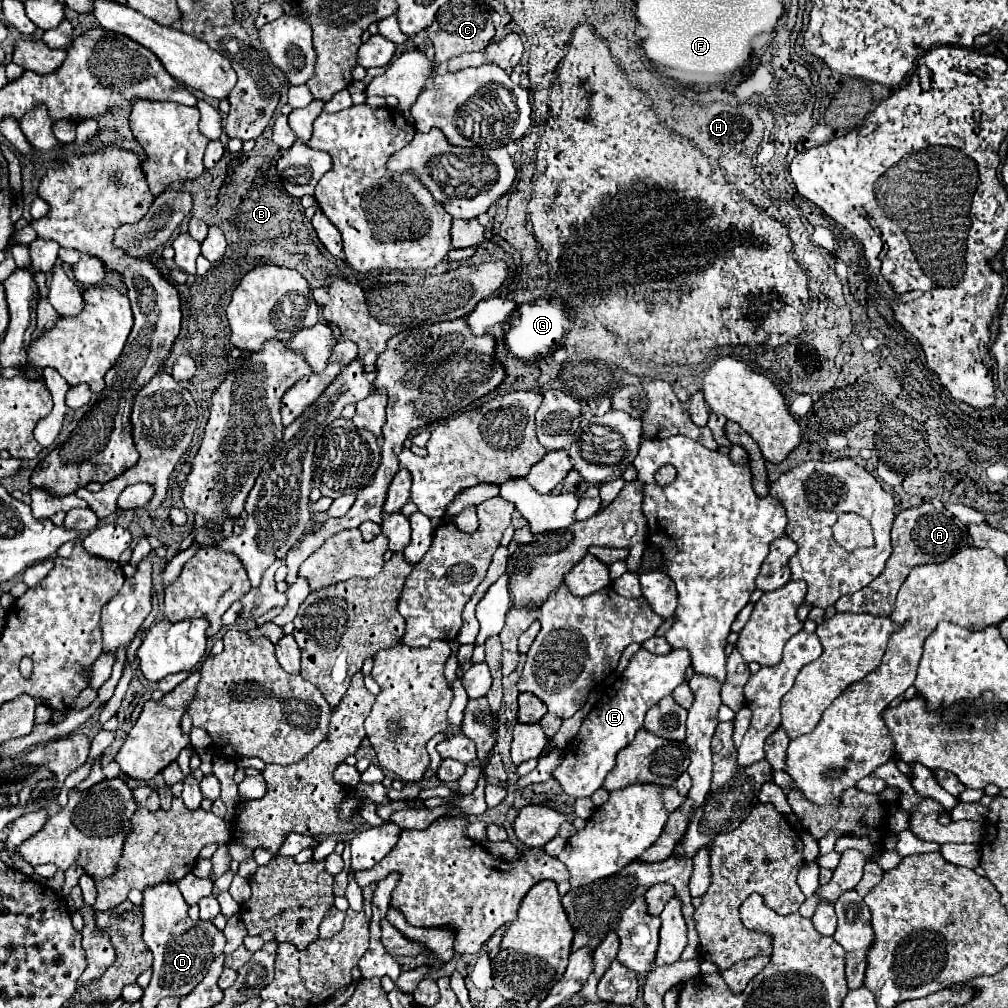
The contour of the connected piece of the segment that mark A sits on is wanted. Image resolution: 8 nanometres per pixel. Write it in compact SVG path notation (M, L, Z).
M923 503L919 507L911 507L911 509L903 509L893 523L893 533L891 533L891 541L893 541L893 553L885 563L883 573L869 583L867 587L863 587L861 591L853 593L853 595L845 595L835 603L835 611L843 613L869 613L869 615L879 615L879 617L887 617L895 605L895 597L897 591L901 587L901 583L905 581L905 577L909 575L909 571L917 565L925 565L925 563L943 563L947 561L951 555L955 555L961 547L967 545L967 525L963 525L957 517L953 517L947 511L937 511L931 503Z

